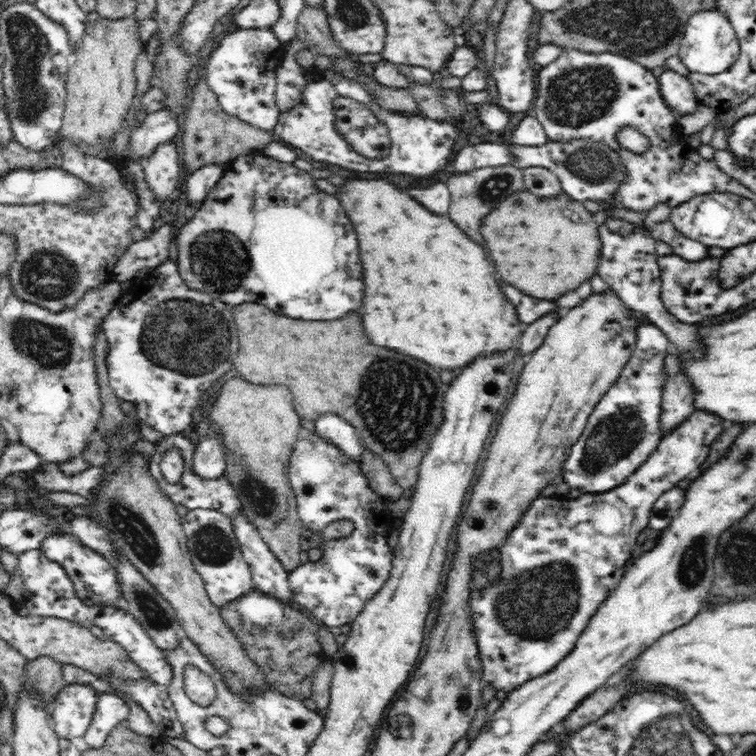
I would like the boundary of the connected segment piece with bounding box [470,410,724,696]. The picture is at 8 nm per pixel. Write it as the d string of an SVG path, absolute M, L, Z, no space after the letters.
M694 412L690 418L684 420L677 427L674 427L668 434L664 434L662 440L658 444L658 448L637 468L620 486L615 489L610 489L606 492L597 494L582 493L577 498L564 498L559 496L538 497L532 501L530 508L524 512L522 520L518 522L518 526L508 534L507 540L499 549L502 561L502 574L500 579L493 586L489 586L482 593L472 589L471 608L473 609L473 620L475 624L474 634L475 642L478 645L479 658L482 661L482 685L484 688L490 684L490 688L494 688L494 692L512 692L514 689L521 687L522 684L528 683L532 679L537 679L538 676L545 675L548 671L552 671L570 651L573 650L578 637L585 630L590 620L596 615L598 608L605 602L606 597L610 596L618 584L621 584L623 577L626 574L624 566L630 560L632 555L632 547L637 544L637 538L640 532L649 524L650 515L654 503L664 492L677 486L680 480L684 480L686 476L693 476L699 466L708 458L710 454L710 446L718 440L718 437L724 432L724 424L722 420L718 420L718 416L710 416L708 412Z

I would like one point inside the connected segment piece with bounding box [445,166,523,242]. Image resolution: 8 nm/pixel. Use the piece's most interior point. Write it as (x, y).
(474, 193)

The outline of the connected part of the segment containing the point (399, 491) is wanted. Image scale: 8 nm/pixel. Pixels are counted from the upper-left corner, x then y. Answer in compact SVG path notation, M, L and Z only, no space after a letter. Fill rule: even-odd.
M364 450L360 460L360 473L380 496L386 496L386 501L397 501L402 498L404 489L390 474L389 466L384 464L380 456Z

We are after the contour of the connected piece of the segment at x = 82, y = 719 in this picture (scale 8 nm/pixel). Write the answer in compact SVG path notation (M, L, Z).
M72 682L56 696L51 716L60 740L78 738L86 732L99 694L90 684Z

